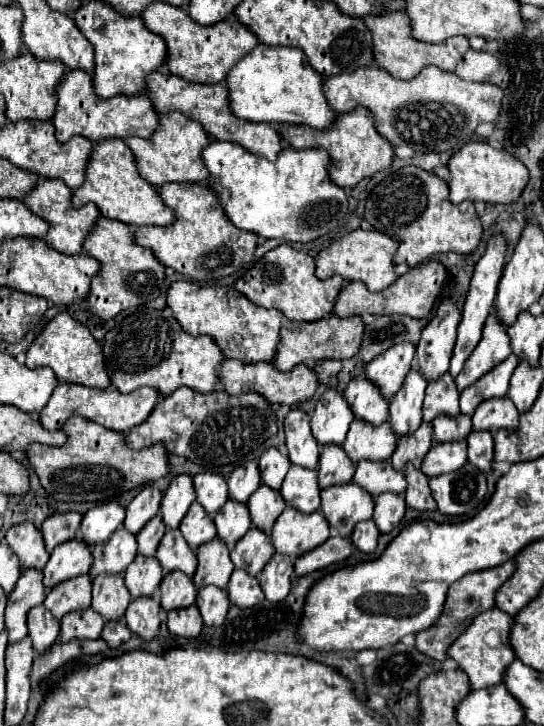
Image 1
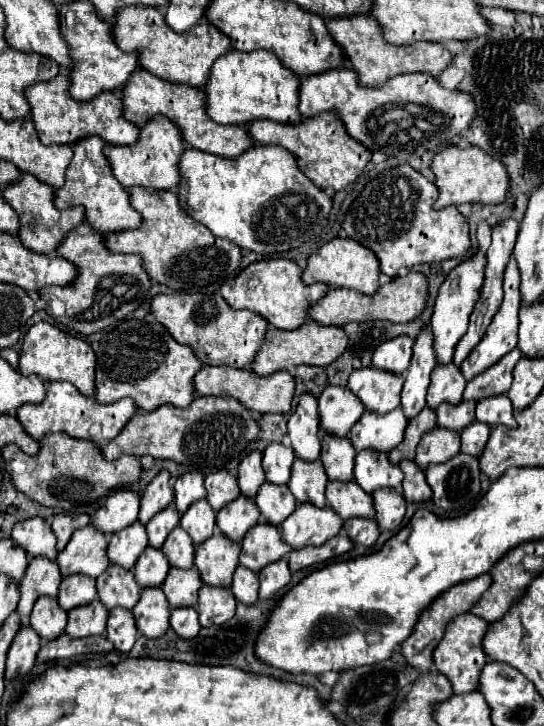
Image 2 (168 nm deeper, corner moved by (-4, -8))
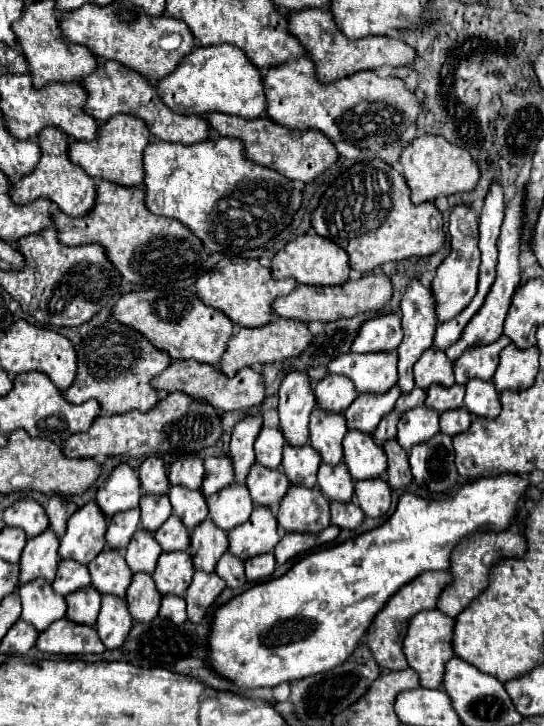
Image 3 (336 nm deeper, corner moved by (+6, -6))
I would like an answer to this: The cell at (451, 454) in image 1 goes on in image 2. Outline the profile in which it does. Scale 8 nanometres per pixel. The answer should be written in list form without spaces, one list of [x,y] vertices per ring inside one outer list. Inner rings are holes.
[[[434,426],[434,432],[428,432],[418,444],[416,464],[420,470],[426,470],[430,464],[446,462],[460,450],[460,434],[450,432],[448,428]]]

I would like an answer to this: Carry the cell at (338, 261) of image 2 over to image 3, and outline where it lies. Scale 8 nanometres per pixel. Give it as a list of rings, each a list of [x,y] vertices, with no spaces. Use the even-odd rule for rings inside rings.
[[[304,234],[292,240],[284,250],[280,250],[272,260],[272,276],[276,280],[294,278],[300,284],[314,286],[340,286],[350,278],[350,260],[348,254],[336,246],[332,240],[322,238],[318,234]]]

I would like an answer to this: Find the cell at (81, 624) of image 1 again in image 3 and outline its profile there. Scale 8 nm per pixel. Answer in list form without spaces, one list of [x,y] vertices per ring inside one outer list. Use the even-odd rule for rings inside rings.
[[[86,586],[86,590],[78,590],[78,594],[68,596],[66,604],[68,604],[66,618],[70,618],[76,624],[86,624],[86,626],[96,624],[100,612],[100,594],[96,594],[92,586]]]

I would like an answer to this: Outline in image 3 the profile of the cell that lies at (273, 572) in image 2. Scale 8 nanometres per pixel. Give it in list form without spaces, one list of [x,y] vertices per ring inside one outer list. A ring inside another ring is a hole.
[[[262,554],[260,558],[248,558],[244,566],[246,566],[246,578],[250,582],[262,582],[272,576],[276,560],[274,554]]]

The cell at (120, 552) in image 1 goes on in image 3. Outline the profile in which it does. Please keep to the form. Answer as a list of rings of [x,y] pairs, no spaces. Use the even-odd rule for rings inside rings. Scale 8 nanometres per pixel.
[[[126,510],[108,520],[108,530],[106,530],[106,544],[112,550],[126,550],[128,542],[132,540],[134,532],[138,530],[140,522],[140,510]]]

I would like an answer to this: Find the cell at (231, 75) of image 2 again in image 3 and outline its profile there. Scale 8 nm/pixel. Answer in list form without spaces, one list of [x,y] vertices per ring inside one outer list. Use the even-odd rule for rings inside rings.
[[[198,46],[188,54],[174,70],[172,76],[156,82],[160,96],[176,114],[206,116],[212,112],[236,114],[246,120],[254,120],[266,114],[266,92],[264,74],[254,66],[244,50],[236,46]]]

